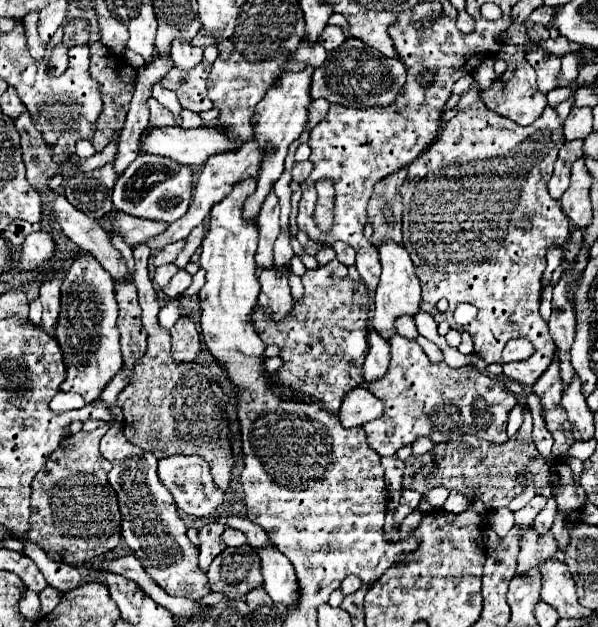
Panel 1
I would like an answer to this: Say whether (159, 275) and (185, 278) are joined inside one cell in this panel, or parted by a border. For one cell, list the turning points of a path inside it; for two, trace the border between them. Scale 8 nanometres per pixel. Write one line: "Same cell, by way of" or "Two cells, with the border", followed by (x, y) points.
Two cells, with the border (159, 290), (161, 290), (166, 284), (168, 284), (168, 282), (170, 282), (170, 280), (176, 275), (176, 272), (178, 272), (179, 269)

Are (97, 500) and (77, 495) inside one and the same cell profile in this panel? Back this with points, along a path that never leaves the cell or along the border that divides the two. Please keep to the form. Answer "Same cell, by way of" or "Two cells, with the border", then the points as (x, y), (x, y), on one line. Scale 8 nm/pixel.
Same cell, by way of (87, 500)

